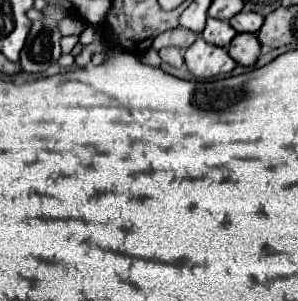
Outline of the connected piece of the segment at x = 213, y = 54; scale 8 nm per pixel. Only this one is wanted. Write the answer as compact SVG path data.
M198 38L184 54L188 70L196 78L214 78L218 74L228 74L234 70L236 62L230 58L226 48L212 46L204 38Z

